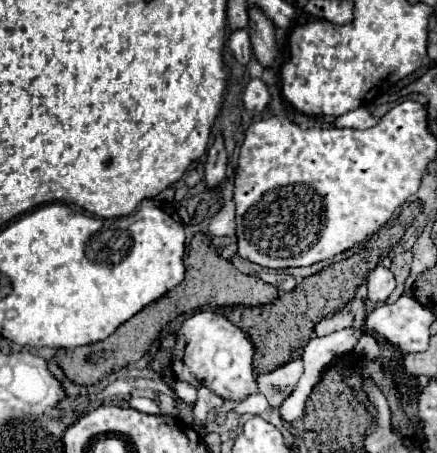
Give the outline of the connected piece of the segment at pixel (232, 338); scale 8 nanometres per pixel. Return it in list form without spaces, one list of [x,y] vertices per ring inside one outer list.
[[[201,310],[187,318],[175,332],[175,346],[171,348],[171,370],[175,380],[193,388],[209,388],[213,394],[227,400],[245,400],[257,392],[253,376],[254,348],[251,340],[233,326],[223,314]]]

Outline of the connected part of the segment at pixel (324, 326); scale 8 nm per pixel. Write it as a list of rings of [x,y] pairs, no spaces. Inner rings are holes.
[[[337,312],[337,314],[329,316],[329,318],[323,318],[315,326],[315,336],[329,336],[329,334],[333,334],[337,330],[343,330],[343,328],[351,326],[351,324],[353,324],[353,316],[351,314],[345,316],[343,312]]]

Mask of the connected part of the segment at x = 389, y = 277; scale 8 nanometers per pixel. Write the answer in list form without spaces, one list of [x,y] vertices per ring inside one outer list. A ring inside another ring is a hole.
[[[377,266],[371,274],[371,278],[367,280],[367,300],[369,302],[381,302],[387,300],[387,296],[395,290],[395,276],[389,268],[385,266]]]

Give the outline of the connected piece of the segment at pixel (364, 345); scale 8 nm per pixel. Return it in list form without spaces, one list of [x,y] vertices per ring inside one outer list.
[[[363,336],[359,342],[357,342],[357,346],[355,346],[355,352],[359,354],[359,356],[363,356],[363,358],[377,358],[377,354],[379,354],[379,346],[377,346],[377,342],[375,342],[375,338],[373,336]]]

